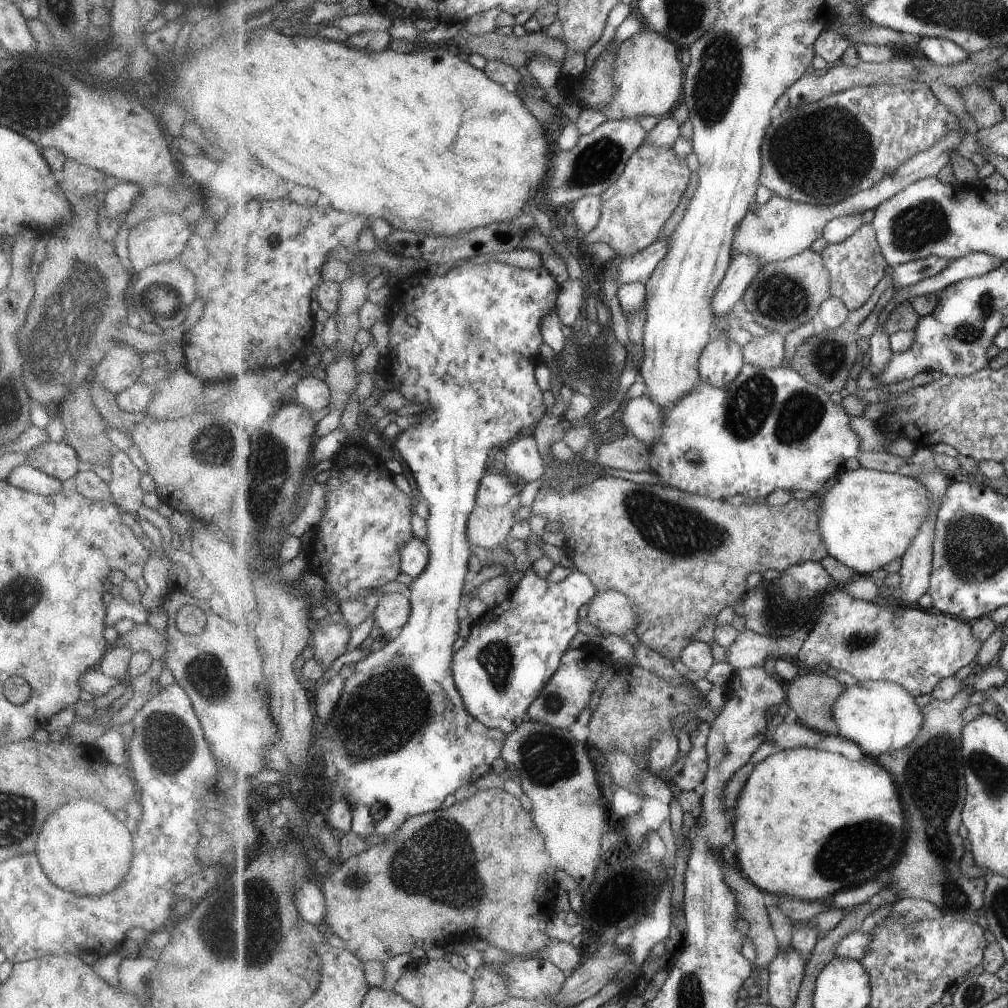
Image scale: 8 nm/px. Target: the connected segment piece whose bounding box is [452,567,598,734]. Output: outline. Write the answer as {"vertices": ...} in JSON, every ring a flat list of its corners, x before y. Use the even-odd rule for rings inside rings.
{"vertices":[[528,567,510,594,502,596,485,618,473,622,465,644,454,656,454,678,470,713,494,729,507,734,516,731,523,724,528,708,541,696,545,685,561,666,571,640,579,632,579,608,585,603,589,604,597,593,591,578,581,571,573,571,565,580,552,583,539,578,535,568]]}

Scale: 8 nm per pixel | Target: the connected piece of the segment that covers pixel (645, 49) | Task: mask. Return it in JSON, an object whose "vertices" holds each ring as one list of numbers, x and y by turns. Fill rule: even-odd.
{"vertices":[[651,28,622,42,614,71,618,93,603,110,610,120,635,119,641,115,662,118,675,110,684,92,685,65,681,63,680,49,673,39]]}

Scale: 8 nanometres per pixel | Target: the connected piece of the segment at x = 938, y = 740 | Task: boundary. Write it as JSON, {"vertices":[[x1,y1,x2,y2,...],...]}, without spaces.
{"vertices":[[965,687,951,700,940,701,932,699,922,708,924,712,924,730,920,736,904,749,897,749,890,753,883,753,876,758,897,781,900,788,902,803,909,818,909,842,905,842,905,852,901,852,899,860,893,869,893,884,891,888,896,890,899,898,923,899,932,902,939,907,947,917,975,921,984,908,984,894,988,885,987,877,970,879,961,874,961,859,966,853,963,836,959,834,959,828,963,823,963,810,968,800,968,784,966,782,966,766,962,756,962,738,965,722,963,712,969,706,969,696,974,690]]}

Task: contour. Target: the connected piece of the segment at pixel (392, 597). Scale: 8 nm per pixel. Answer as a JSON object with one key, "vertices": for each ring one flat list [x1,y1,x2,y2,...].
{"vertices":[[401,593,385,594,375,610,376,623,383,636,397,638,404,626,410,621,411,599]]}

